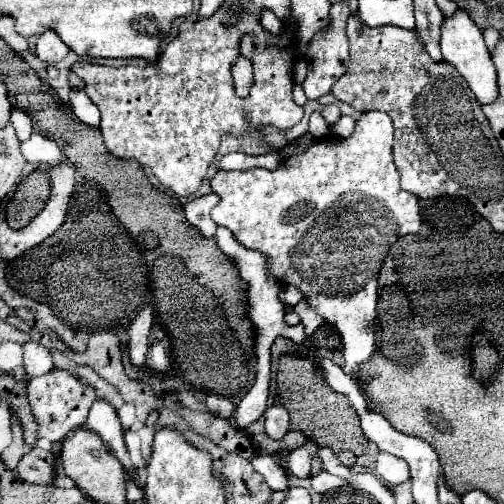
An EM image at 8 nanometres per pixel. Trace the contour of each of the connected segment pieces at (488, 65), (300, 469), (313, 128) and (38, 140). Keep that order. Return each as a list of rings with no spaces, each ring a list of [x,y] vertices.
[[[456,12],[456,16],[452,16],[452,20],[444,20],[442,24],[442,56],[448,64],[452,64],[468,82],[470,90],[474,92],[476,100],[484,106],[484,104],[492,104],[498,98],[498,82],[496,82],[496,68],[494,62],[490,58],[490,52],[484,44],[484,36],[482,30],[476,28],[476,24],[472,24],[472,18],[466,16],[466,12]]]
[[[312,442],[306,444],[306,448],[298,448],[298,450],[292,450],[286,458],[280,456],[278,452],[272,454],[274,462],[278,466],[286,466],[286,472],[290,472],[292,476],[298,476],[298,478],[310,478],[310,458],[318,452],[318,446],[314,446]]]
[[[314,112],[309,119],[309,133],[316,139],[321,139],[329,135],[330,126],[324,120],[320,112]]]
[[[34,132],[26,142],[22,142],[20,148],[22,148],[24,158],[30,164],[36,164],[42,168],[50,168],[56,162],[66,162],[66,156],[58,148],[58,144],[38,132]]]

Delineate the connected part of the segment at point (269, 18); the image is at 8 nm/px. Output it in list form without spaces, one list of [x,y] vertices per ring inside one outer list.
[[[264,12],[264,20],[260,20],[260,24],[272,36],[278,36],[284,30],[284,22],[280,22],[276,16],[272,16],[272,12]]]

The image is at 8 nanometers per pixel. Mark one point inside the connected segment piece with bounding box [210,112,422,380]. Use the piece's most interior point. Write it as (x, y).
(302, 216)

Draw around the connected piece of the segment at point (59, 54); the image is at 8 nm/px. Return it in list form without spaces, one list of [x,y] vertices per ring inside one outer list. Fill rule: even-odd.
[[[44,32],[42,36],[38,36],[36,56],[42,62],[46,62],[46,64],[58,64],[60,60],[66,58],[68,52],[70,52],[70,48],[60,40],[60,36],[56,36],[56,32]]]

